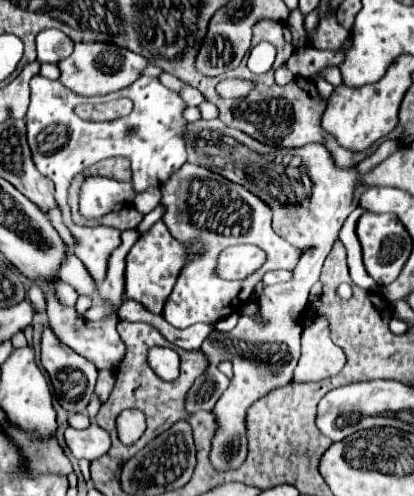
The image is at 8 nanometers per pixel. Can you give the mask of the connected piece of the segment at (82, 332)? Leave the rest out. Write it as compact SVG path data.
M54 278L54 280L50 280L50 282L44 284L46 314L48 314L50 326L52 326L52 330L56 332L56 336L58 336L66 346L70 346L74 352L78 352L80 356L84 356L86 360L90 360L98 370L102 370L102 368L108 368L108 370L118 368L118 362L122 362L122 356L124 356L124 352L126 352L126 346L124 346L122 338L120 338L118 332L116 332L118 318L112 316L112 318L100 320L100 322L84 320L84 316L80 316L80 314L76 312L76 308L62 306L62 302L54 296L56 286L58 286L58 278Z

